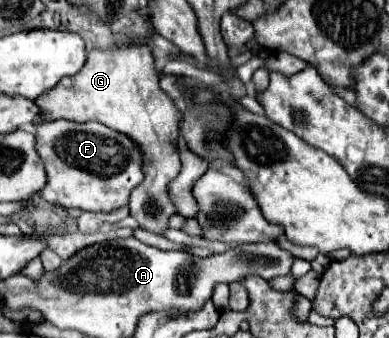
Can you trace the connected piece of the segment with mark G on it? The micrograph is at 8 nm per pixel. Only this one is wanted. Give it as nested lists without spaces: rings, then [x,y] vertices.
[[[129,45],[91,51],[87,63],[77,75],[63,77],[53,89],[39,95],[35,105],[47,121],[101,121],[107,127],[131,135],[143,147],[147,159],[147,165],[143,165],[145,181],[135,189],[135,193],[131,193],[131,217],[135,217],[147,231],[161,233],[167,229],[167,219],[175,213],[175,207],[171,207],[171,201],[167,199],[167,183],[179,173],[179,155],[175,149],[179,111],[159,89],[157,69],[149,47]]]

